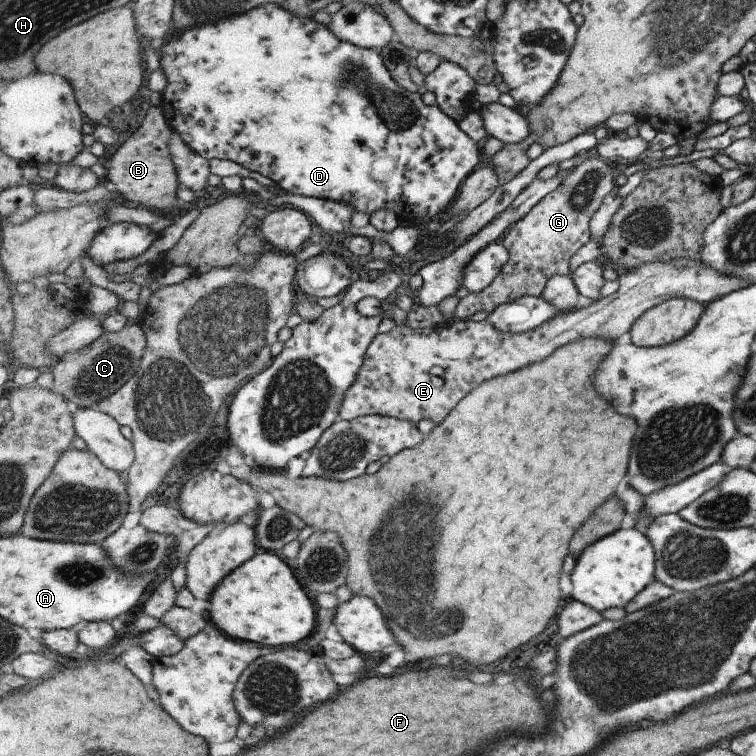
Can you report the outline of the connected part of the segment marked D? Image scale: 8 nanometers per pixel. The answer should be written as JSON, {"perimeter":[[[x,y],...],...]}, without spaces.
{"perimeter":[[[263,4],[243,16],[233,16],[221,22],[195,26],[187,32],[174,30],[164,46],[161,65],[169,78],[169,86],[162,94],[160,106],[170,122],[170,128],[179,132],[183,141],[206,160],[225,159],[241,164],[247,170],[271,179],[287,193],[353,204],[355,212],[367,215],[385,209],[393,212],[399,222],[407,222],[407,226],[412,226],[411,222],[420,224],[421,220],[426,220],[427,217],[439,221],[451,203],[458,198],[462,184],[485,162],[481,146],[463,132],[457,121],[447,116],[439,106],[427,106],[423,102],[423,96],[397,84],[397,80],[391,76],[385,58],[377,49],[359,48],[356,44],[337,36],[329,24],[316,22],[313,17],[301,18],[281,8],[279,4]]]}

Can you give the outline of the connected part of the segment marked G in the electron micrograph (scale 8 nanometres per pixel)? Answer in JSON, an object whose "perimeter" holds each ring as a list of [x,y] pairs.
{"perimeter":[[[598,154],[590,159],[575,167],[557,191],[543,198],[527,216],[508,229],[502,240],[509,248],[509,262],[486,290],[470,293],[460,300],[461,317],[482,317],[503,303],[515,302],[527,295],[542,297],[553,276],[571,275],[571,258],[591,240],[589,222],[601,204],[609,200],[616,184],[613,166]]]}

